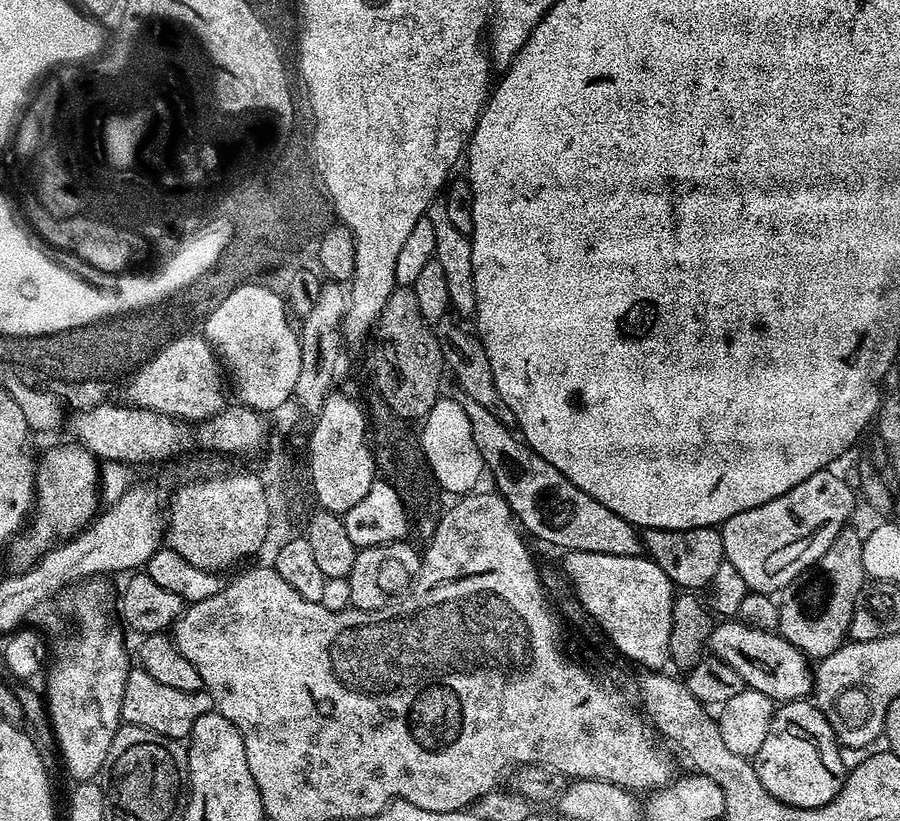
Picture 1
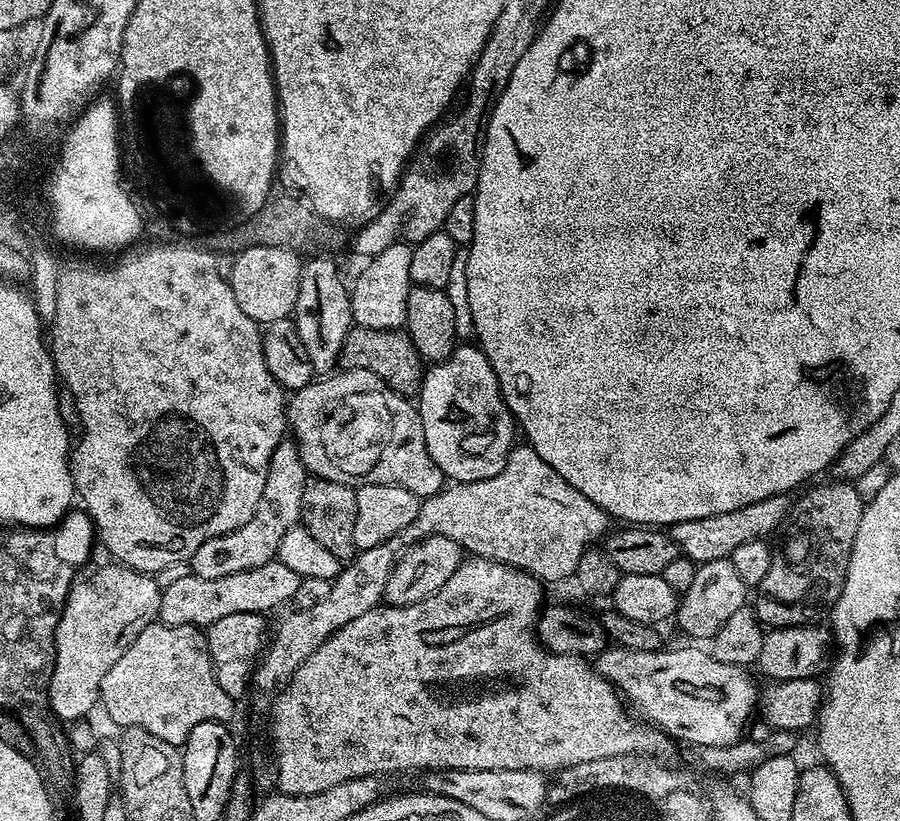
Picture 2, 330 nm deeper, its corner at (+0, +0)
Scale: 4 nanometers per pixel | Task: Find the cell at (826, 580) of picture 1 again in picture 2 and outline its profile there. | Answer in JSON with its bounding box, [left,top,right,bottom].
[754,482,866,629]

